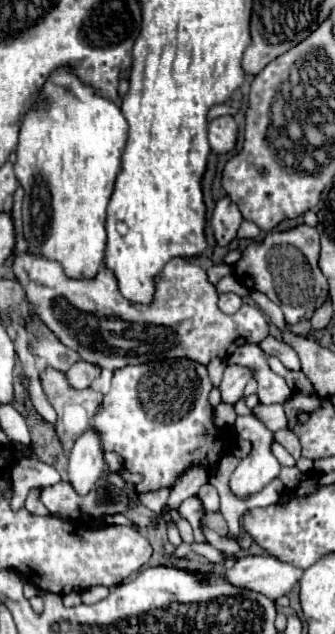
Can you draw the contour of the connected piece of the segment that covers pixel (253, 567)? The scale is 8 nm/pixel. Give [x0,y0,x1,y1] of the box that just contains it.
[224,556,302,600]

